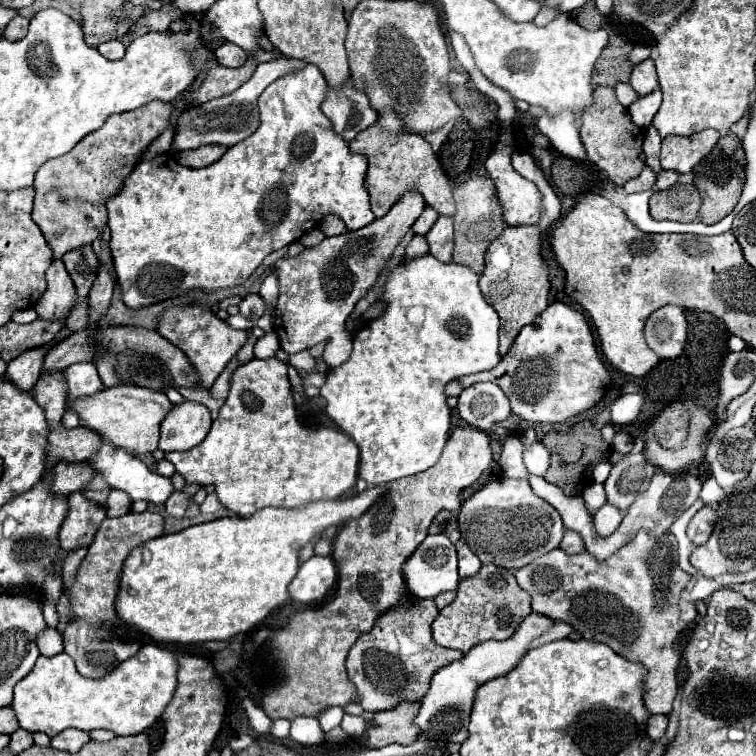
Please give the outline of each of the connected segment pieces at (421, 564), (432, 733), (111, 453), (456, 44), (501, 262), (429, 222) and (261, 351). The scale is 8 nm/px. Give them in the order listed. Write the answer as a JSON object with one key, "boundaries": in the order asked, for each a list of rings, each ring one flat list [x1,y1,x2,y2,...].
{"boundaries":[[[427,535,425,541,415,549,415,553,403,563,401,575,403,575,405,587,415,597,421,597,421,599,433,599,443,591,455,591,459,585,455,545,445,535]],[[531,613,523,619,519,629,509,637,507,641,485,641,475,645,463,659,449,663,447,667,441,667,433,679,427,695,421,701,421,711,415,717,415,723,421,727,421,737,435,739,435,741,453,741,453,743,463,743,469,735,467,725,469,725,469,715,473,709,473,699,477,689,501,675,507,675,529,651,529,645,535,637,547,633,553,627,553,619,541,613]],[[103,441,99,453,95,457,91,457,91,463,95,465,95,469,105,477,105,481,113,487,113,489,121,489,125,493,129,493,129,497,133,501,147,501,147,503,155,503,155,505,163,505,169,495,173,493,173,483,169,477,159,475,157,471,151,471,141,459,133,457,131,453,125,453,109,443]],[[451,31,451,47,453,47,455,55,457,55,457,61,461,63,461,67,463,67,465,71,469,71,469,73,479,73,477,67,475,67,475,63,473,63,473,59,471,59,471,51,469,51,469,47,467,47,463,35]],[[535,225,507,227,487,249,485,271,481,273,479,287,485,301,501,317,499,355,503,357,511,349,521,327,533,323,533,319,549,305,549,289,551,289,549,269,541,257,539,227]],[[425,209,423,213,421,213,421,217,415,221,415,225,413,225,413,233,415,235,425,235,433,225,435,225,435,221,437,221,437,213,433,211,433,209]],[[265,333,265,337,261,337,255,345,255,357,257,359,269,359,275,355,275,351,279,349,279,339,275,333]]]}

